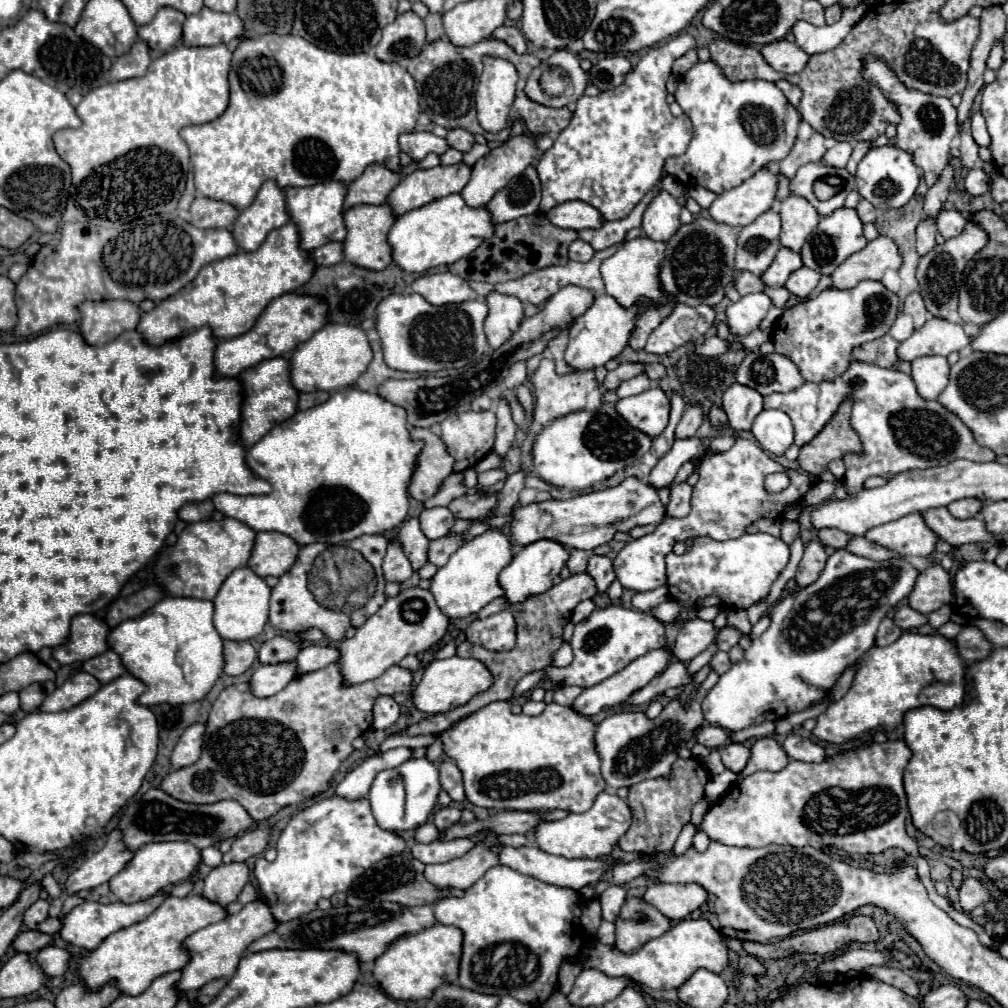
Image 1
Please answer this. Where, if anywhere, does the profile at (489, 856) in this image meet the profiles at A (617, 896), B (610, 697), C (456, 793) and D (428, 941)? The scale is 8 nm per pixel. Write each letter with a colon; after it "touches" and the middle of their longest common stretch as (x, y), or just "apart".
A: apart
B: apart
C: apart
D: apart

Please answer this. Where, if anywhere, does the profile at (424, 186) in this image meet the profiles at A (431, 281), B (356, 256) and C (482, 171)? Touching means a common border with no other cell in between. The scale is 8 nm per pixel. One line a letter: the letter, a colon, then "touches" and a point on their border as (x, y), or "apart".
A: apart
B: touches (391, 210)
C: touches (467, 180)

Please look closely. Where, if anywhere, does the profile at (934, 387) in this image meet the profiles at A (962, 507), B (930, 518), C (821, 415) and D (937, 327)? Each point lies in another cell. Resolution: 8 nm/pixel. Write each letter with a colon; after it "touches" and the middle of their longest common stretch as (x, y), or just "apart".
A: apart
B: apart
C: touches (918, 391)
D: touches (930, 355)

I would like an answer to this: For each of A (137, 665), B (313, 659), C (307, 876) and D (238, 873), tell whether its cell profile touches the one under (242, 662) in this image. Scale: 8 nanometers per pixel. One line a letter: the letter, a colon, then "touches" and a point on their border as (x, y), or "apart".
A: touches (223, 658)
B: apart
C: apart
D: apart

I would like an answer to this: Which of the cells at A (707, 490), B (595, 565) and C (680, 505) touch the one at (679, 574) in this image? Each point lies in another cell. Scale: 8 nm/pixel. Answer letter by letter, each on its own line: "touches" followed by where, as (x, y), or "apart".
A: touches (719, 540)
B: apart
C: apart

